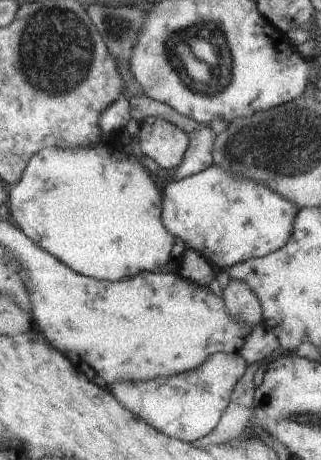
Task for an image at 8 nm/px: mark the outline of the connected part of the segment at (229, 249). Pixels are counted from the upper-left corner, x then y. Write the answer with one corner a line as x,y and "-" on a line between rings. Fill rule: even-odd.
211,164
192,176
175,180
162,193
165,229
198,251
217,271
281,249
300,209
261,182
233,176

